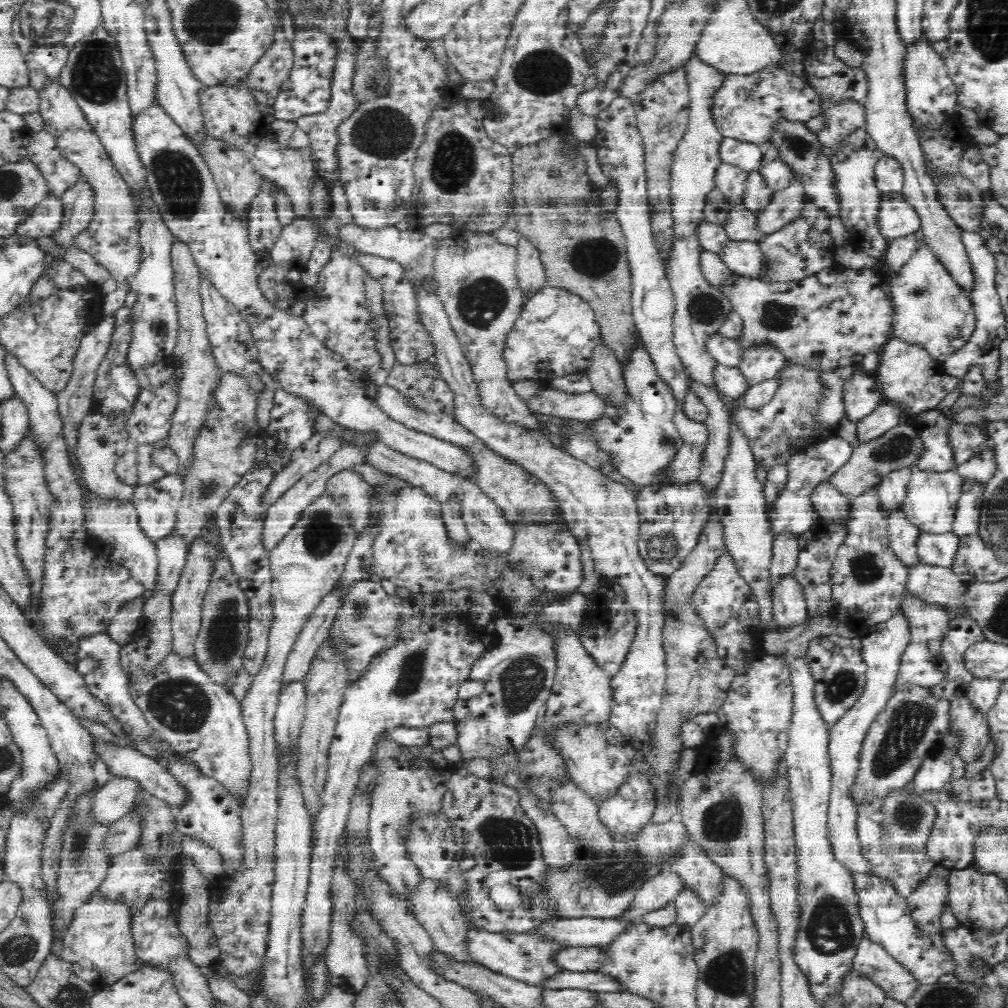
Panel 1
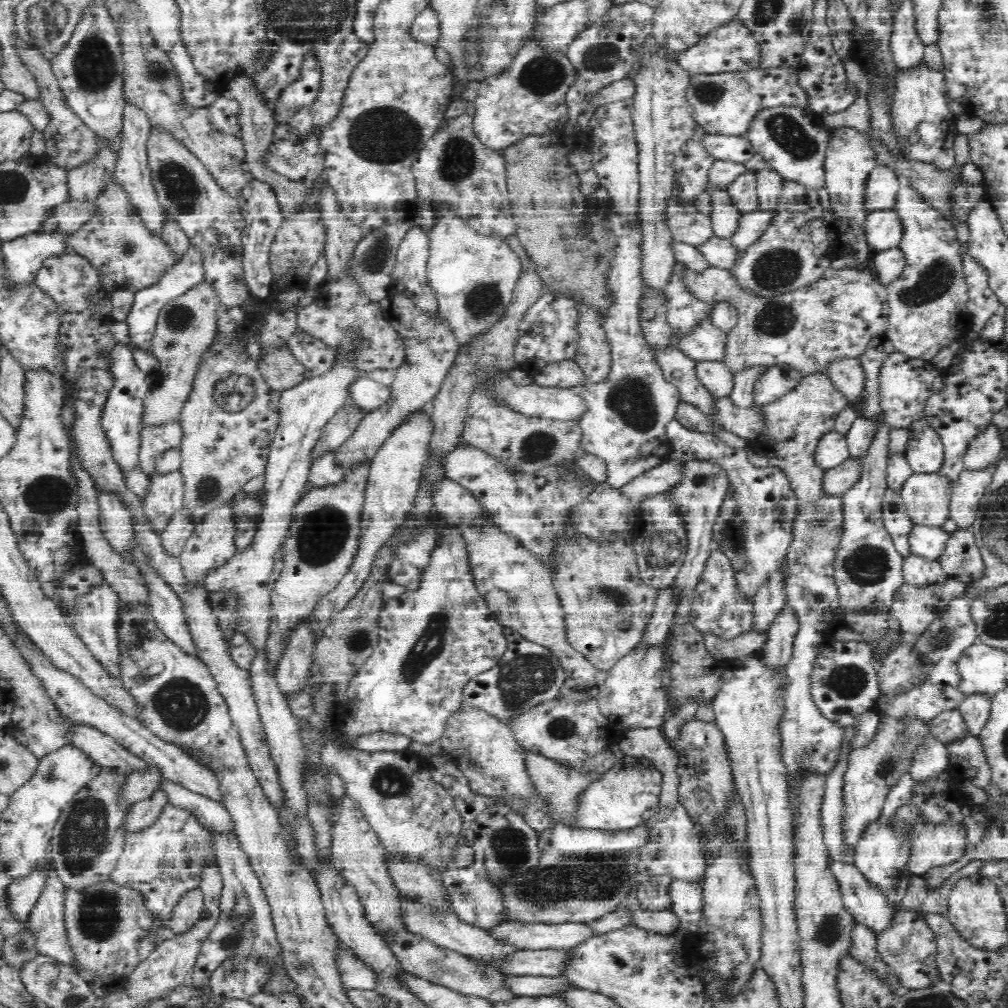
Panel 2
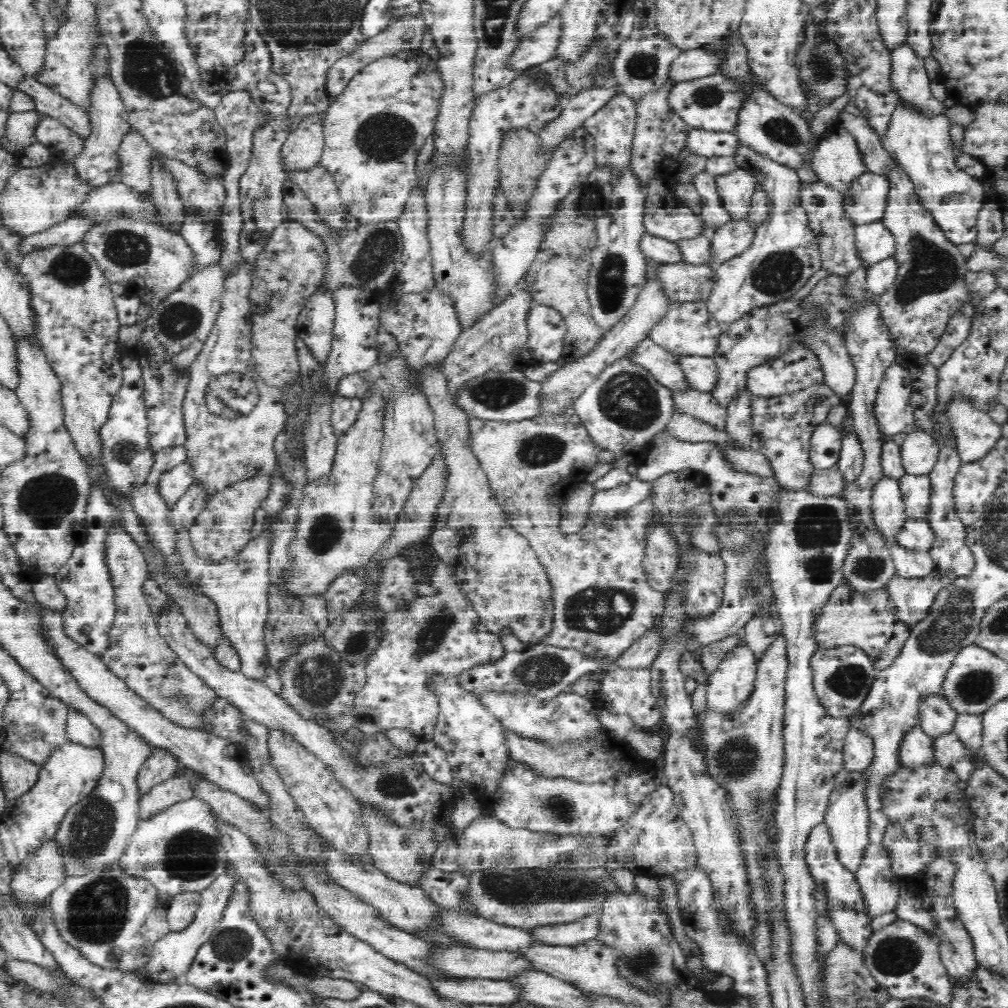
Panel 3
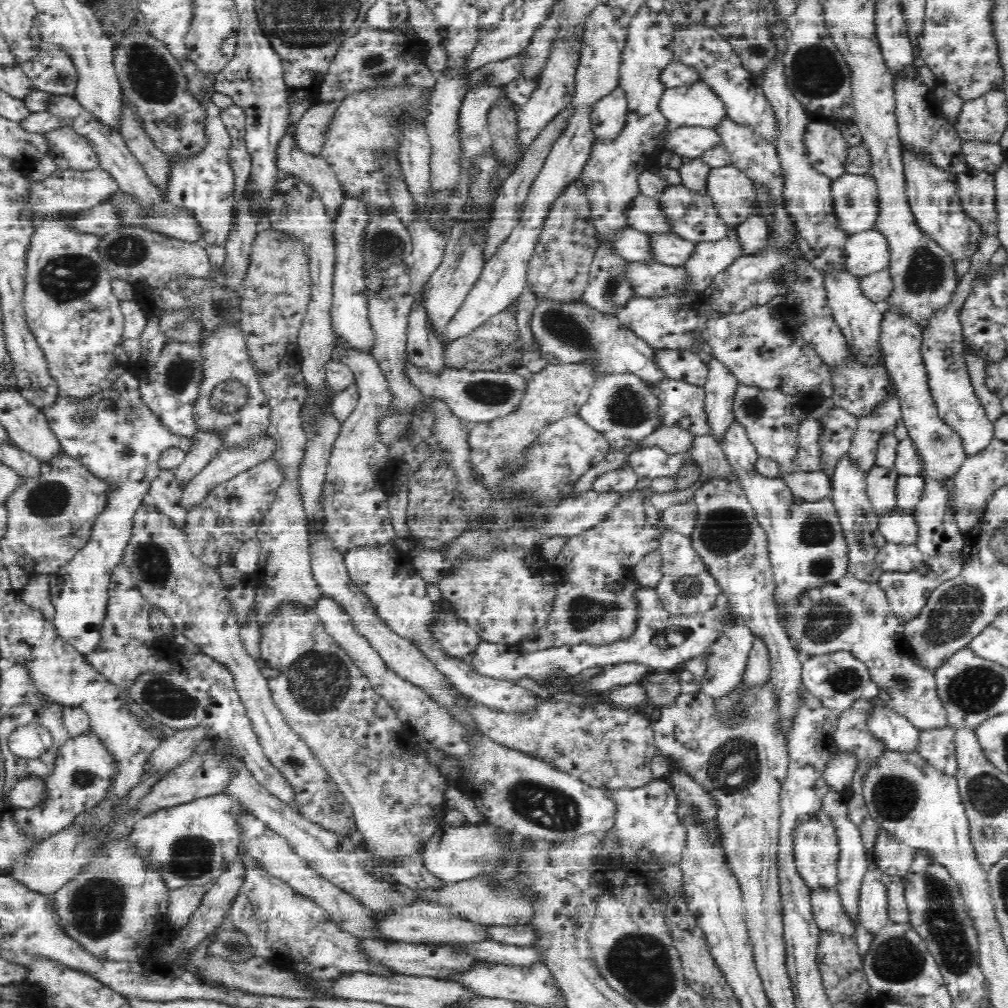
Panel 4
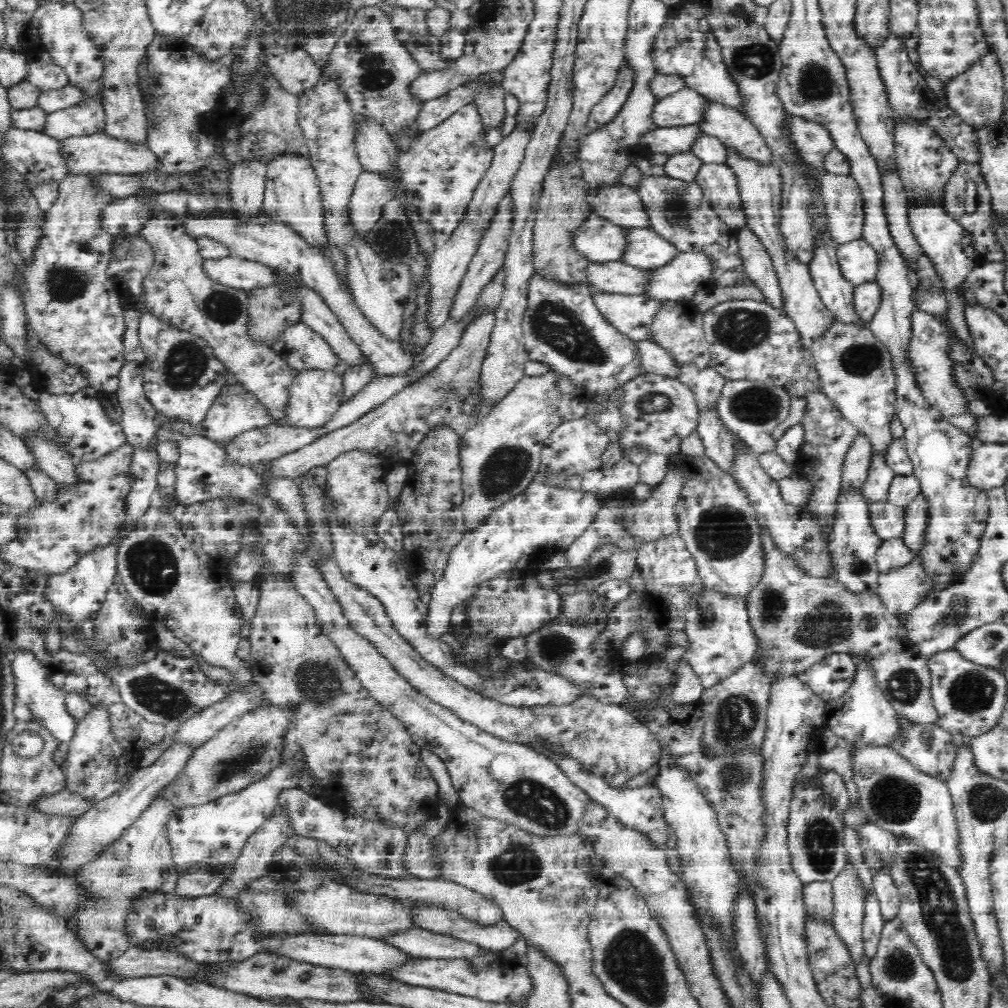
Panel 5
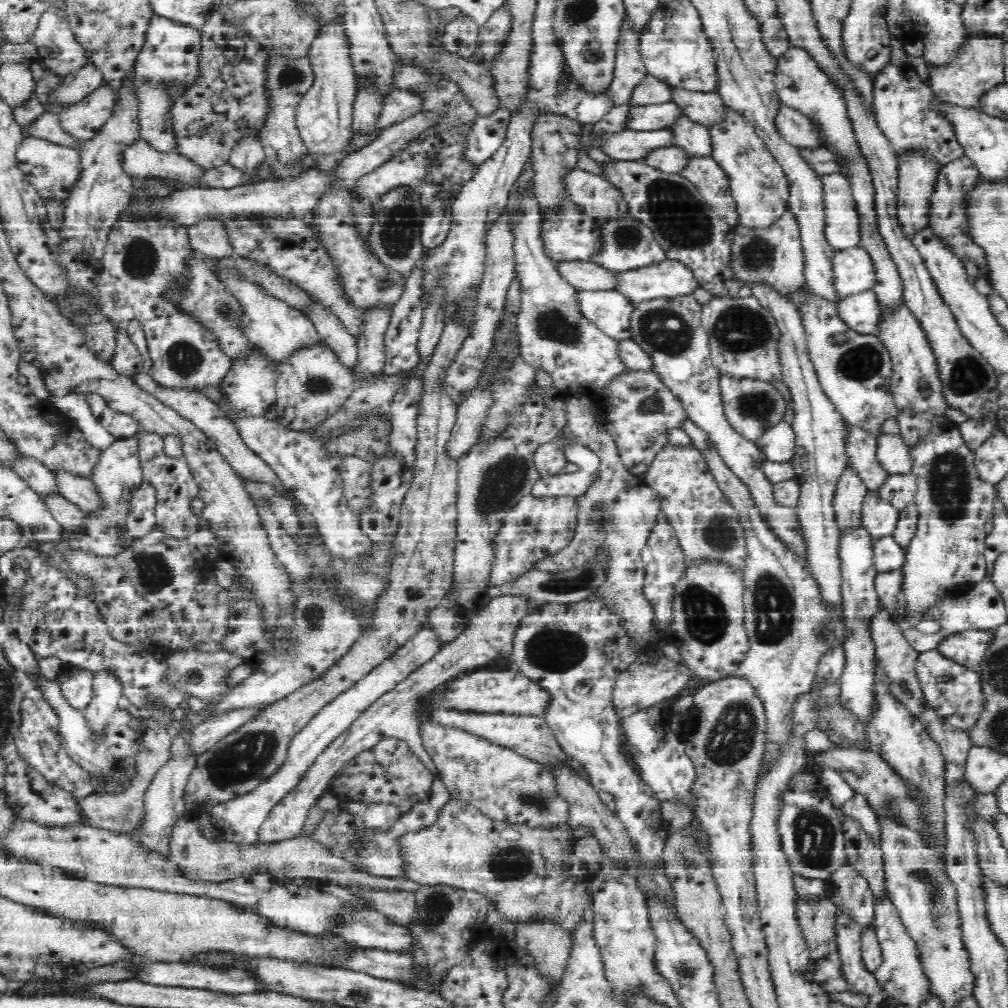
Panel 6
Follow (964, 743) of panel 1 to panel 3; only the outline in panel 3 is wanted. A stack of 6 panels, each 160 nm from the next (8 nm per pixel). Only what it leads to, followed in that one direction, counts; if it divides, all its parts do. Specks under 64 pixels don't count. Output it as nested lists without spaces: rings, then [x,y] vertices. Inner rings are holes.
[[[929,696],[921,704],[920,726],[926,734],[937,739],[939,736],[952,733],[959,711],[952,708],[946,698]]]

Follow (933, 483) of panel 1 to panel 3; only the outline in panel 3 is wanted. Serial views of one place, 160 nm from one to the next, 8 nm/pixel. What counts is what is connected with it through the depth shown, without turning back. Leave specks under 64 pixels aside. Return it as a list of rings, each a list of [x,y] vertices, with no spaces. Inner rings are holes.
[[[907,473],[899,484],[908,518],[928,520],[932,516],[932,479]]]

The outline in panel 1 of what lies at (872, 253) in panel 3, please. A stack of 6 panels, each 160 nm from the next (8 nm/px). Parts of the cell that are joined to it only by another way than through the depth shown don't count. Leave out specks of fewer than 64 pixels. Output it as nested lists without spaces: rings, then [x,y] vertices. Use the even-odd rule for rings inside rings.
[[[902,190],[884,194],[879,223],[882,232],[890,240],[921,230],[920,215],[915,206],[908,202]]]

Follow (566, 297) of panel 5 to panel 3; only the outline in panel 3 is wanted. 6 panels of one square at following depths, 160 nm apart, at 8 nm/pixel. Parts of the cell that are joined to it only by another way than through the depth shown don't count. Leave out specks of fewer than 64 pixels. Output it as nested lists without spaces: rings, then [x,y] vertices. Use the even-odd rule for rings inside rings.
[[[652,339],[640,343],[630,355],[636,364],[647,368],[656,380],[672,391],[685,393],[694,389],[691,381],[687,380],[680,355],[656,344]]]

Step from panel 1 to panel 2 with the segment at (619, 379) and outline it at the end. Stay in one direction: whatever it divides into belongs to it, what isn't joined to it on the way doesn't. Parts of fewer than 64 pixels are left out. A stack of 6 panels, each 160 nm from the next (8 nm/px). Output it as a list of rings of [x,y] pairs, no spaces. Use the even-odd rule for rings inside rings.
[[[582,302],[579,308],[583,312],[579,324],[581,339],[574,361],[582,367],[590,383],[600,384],[606,382],[611,373],[613,363],[611,344],[598,315]]]

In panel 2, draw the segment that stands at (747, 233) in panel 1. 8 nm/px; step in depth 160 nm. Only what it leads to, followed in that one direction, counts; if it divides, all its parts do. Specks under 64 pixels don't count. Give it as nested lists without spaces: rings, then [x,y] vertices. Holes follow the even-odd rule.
[[[711,189],[713,211],[711,221],[715,236],[718,238],[731,239],[739,231],[740,219],[743,212],[733,203],[728,192]]]

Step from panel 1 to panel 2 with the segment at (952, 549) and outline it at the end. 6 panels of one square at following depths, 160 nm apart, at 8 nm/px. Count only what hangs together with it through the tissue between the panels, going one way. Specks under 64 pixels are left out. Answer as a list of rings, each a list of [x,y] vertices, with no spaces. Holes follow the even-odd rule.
[[[915,525],[910,536],[912,553],[928,560],[938,561],[945,554],[950,538],[952,534],[948,534],[943,528]]]

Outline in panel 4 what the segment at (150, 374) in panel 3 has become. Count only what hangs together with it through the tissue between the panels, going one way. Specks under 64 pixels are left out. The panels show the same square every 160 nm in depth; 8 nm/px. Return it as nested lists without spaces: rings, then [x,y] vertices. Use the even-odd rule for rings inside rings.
[[[156,317],[148,320],[140,332],[140,364],[134,368],[137,385],[144,402],[156,415],[162,427],[172,435],[191,439],[196,433],[196,423],[192,418],[192,404],[198,396],[198,384],[202,380],[202,355],[200,349],[188,344],[169,341],[158,328]]]

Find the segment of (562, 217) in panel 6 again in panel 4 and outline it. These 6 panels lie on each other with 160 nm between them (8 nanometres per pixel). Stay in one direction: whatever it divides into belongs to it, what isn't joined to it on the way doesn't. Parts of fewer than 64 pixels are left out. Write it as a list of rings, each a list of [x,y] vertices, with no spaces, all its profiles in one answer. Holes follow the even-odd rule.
[[[628,229],[616,237],[613,246],[617,254],[631,262],[649,263],[655,260],[653,240],[648,233]]]

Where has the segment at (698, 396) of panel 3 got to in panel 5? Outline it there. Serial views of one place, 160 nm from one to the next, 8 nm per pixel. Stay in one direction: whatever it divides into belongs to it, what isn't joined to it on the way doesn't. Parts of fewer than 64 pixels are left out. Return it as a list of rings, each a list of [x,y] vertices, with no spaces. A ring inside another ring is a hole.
[[[644,372],[623,387],[626,391],[623,412],[629,422],[628,428],[619,436],[623,446],[638,446],[643,442],[651,448],[651,456],[664,457],[668,452],[674,452],[681,440],[696,433],[701,415],[697,394],[679,378]]]

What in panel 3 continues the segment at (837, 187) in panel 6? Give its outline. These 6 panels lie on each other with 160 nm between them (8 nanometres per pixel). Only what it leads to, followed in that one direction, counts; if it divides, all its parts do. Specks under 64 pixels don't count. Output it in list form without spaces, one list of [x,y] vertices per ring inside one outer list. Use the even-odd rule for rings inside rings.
[[[866,171],[843,196],[848,218],[857,225],[883,218],[889,192],[888,176]]]

